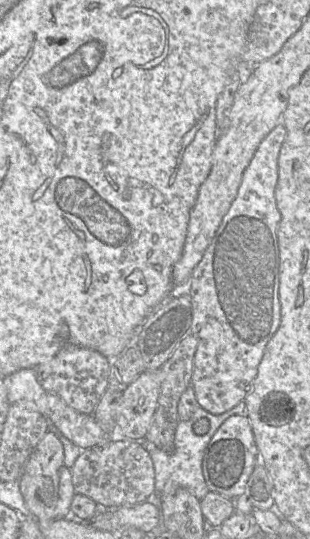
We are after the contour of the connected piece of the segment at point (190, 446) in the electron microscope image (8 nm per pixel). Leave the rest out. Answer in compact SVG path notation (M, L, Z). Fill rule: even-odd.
M241 401L237 406L220 415L211 414L202 407L196 408L189 420L178 422L174 435L174 450L171 453L162 451L146 438L142 440L142 445L148 451L153 461L155 472L155 496L152 500L155 500L159 507L160 495L174 492L177 488L186 489L200 501L207 495L209 488L205 482L202 470L204 454L218 428L226 419L233 415L247 416L247 408L244 401ZM201 418L208 419L209 430L206 434L197 435L193 431L193 425Z

